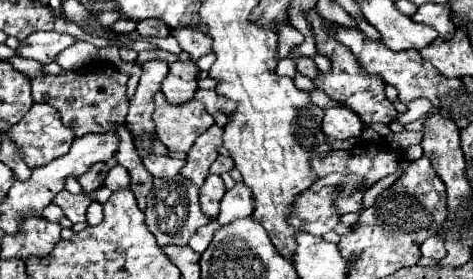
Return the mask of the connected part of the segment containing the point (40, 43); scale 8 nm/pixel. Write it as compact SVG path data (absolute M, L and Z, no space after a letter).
M38 31L38 33L28 35L22 41L16 55L26 57L26 59L34 59L34 61L40 61L40 63L52 63L52 59L60 51L64 51L66 47L70 47L78 41L80 39L76 39L72 35L58 33L58 31Z

